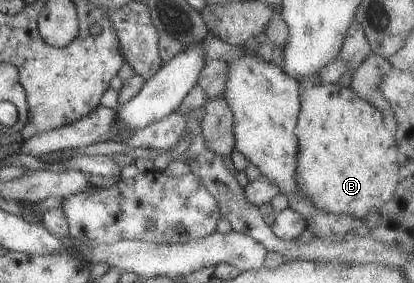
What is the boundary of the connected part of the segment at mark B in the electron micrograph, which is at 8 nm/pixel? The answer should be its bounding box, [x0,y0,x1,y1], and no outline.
[295,83,398,223]

